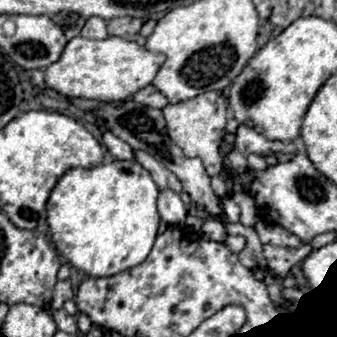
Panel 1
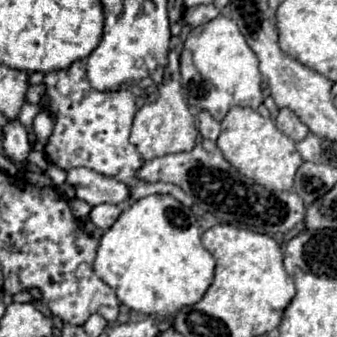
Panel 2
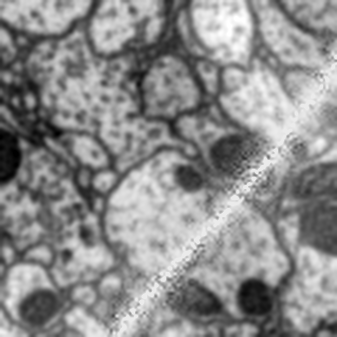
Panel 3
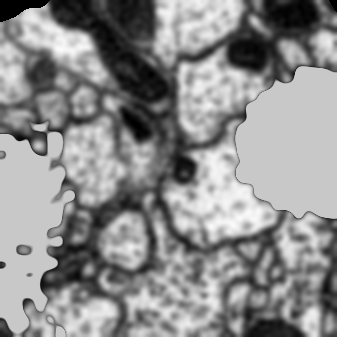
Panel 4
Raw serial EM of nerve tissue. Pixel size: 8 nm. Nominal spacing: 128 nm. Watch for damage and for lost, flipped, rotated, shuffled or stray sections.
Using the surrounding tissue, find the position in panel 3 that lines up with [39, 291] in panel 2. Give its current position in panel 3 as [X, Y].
[46, 256]

